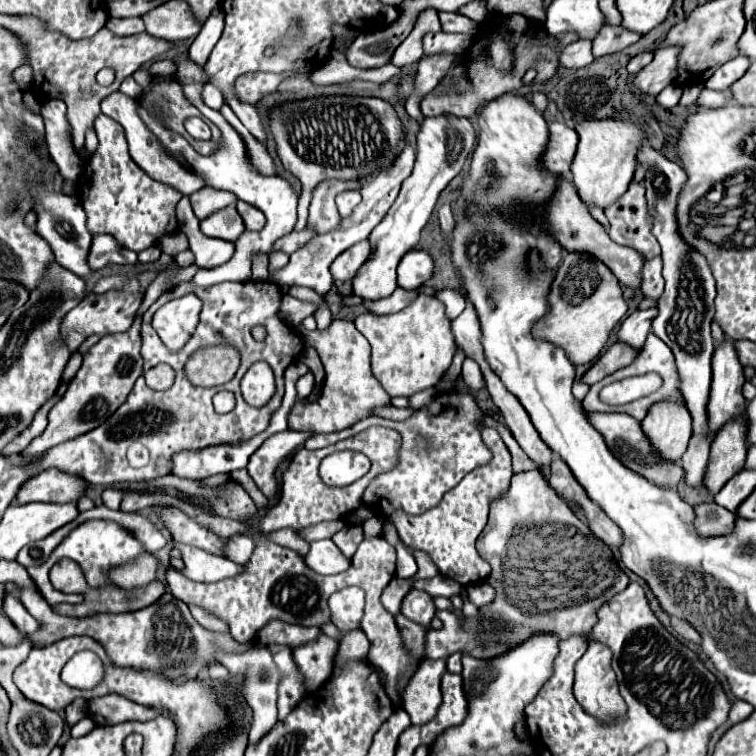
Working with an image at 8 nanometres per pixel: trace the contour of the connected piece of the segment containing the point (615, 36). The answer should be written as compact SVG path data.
M605 27L601 29L601 33L597 33L597 41L593 41L593 57L603 57L603 55L611 55L617 53L629 45L633 45L635 41L639 41L639 33L627 31L623 27Z

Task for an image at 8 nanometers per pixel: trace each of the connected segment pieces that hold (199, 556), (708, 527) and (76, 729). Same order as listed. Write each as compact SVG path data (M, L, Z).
M175 543L175 547L181 551L183 561L185 561L185 569L181 573L193 581L209 583L209 581L219 581L219 579L227 579L227 577L237 577L245 571L243 565L237 565L237 563L229 561L227 557L211 555L193 545Z
M715 503L693 505L695 511L695 529L703 537L715 537L731 533L735 527L735 515Z
M83 717L83 719L79 719L79 721L73 725L73 729L71 729L71 737L83 737L83 735L89 733L93 727L95 727L93 721L91 721L89 717Z

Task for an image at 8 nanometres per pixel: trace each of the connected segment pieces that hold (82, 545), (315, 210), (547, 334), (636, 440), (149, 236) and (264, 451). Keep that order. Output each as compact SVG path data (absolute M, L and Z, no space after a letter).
M85 521L83 525L79 525L77 529L73 529L65 539L63 543L51 553L51 557L41 563L39 567L29 567L29 575L31 579L35 581L39 593L45 597L45 601L49 605L57 605L57 603L81 603L83 601L83 595L65 595L61 591L55 591L55 587L51 585L49 581L49 569L63 557L67 559L73 559L75 563L79 563L83 575L85 575L85 581L89 587L101 587L101 585L111 585L111 581L107 579L107 571L109 567L113 565L121 565L121 563L127 563L131 559L135 559L139 553L145 553L143 545L129 533L125 531L123 527L119 527L117 523L113 521Z
M321 181L321 185L313 189L309 205L309 227L317 229L319 235L339 227L341 215L335 205L335 195L345 189L357 189L357 185L345 185L345 181Z
M567 253L551 283L547 305L549 313L533 325L533 335L557 347L565 347L567 357L575 361L575 365L593 361L605 347L615 323L627 313L617 277L607 265L587 253Z
M587 413L587 417L589 417L589 423L603 435L609 451L631 471L643 475L647 481L655 485L665 485L665 487L675 487L683 479L683 467L679 463L669 463L657 457L649 447L649 441L643 435L641 425L633 417L625 413Z
M97 117L95 119L95 131L97 131L97 139L99 139L99 147L97 151L91 155L91 159L87 161L85 165L85 173L81 175L78 182L79 199L81 199L81 205L85 207L85 213L87 213L87 225L89 225L89 231L93 235L99 235L99 233L109 233L117 239L117 243L125 249L131 249L135 253L147 249L147 247L153 247L157 245L157 241L163 237L163 235L169 235L169 233L177 233L179 231L179 221L175 217L175 207L179 203L179 199L183 197L177 189L173 189L171 185L165 185L165 183L157 183L155 179L151 179L129 155L127 151L127 139L125 139L125 131L123 127L113 121L111 117Z
M285 429L285 433L275 433L273 437L269 437L261 449L257 449L257 453L249 459L249 475L253 477L253 481L257 483L257 487L263 491L265 497L275 497L275 487L277 487L277 479L275 479L275 471L277 467L295 453L297 447L301 447L311 435L315 433L301 433L301 431L293 431L293 429Z

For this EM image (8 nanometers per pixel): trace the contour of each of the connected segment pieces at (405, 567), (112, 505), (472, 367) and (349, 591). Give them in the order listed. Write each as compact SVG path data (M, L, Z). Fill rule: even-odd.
M403 545L397 547L397 577L409 579L417 573L417 563L411 551L407 551Z
M105 489L101 493L103 505L109 507L109 509L119 509L119 503L121 503L121 497L123 495L125 495L125 491L121 491L121 489Z
M465 359L463 361L463 373L461 373L463 383L471 389L471 391L479 391L483 387L483 373L479 369L479 365L473 359Z
M345 587L329 597L331 623L339 629L339 641L345 633L359 627L363 613L363 593L357 587Z

